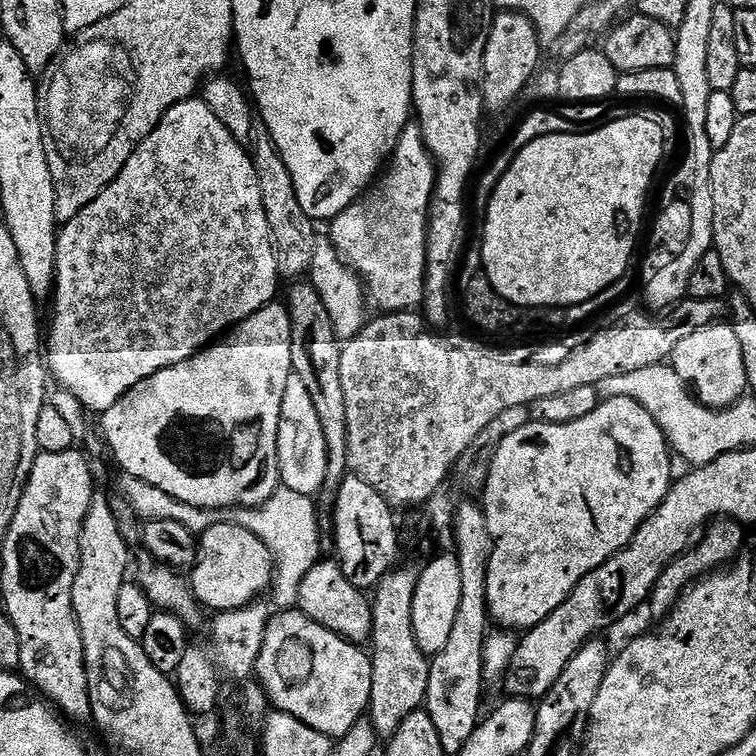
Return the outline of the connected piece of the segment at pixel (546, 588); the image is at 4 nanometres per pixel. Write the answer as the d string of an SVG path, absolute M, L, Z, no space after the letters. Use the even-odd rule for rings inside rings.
M610 398L601 400L599 406L594 410L594 414L586 414L586 418L581 418L579 422L566 422L565 424L537 424L529 422L514 434L502 438L498 450L492 459L492 465L488 471L488 479L482 485L484 500L482 507L486 514L486 522L490 526L490 534L494 538L494 554L490 554L490 566L486 574L486 598L488 599L488 614L493 621L496 620L501 629L504 630L527 630L538 626L578 586L586 574L598 570L598 566L605 564L615 552L623 550L634 538L634 534L646 522L646 518L654 509L666 498L669 488L674 483L672 476L672 460L668 439L664 437L664 431L658 426L658 422L645 408L638 406L630 398Z

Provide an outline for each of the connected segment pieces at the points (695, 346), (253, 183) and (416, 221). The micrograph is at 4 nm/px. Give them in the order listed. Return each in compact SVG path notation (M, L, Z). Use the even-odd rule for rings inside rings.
M731 323L711 324L698 334L690 334L672 351L670 366L682 378L688 391L707 408L731 408L748 392L746 362L742 362L742 345Z
M204 99L183 100L174 105L160 119L160 125L136 146L126 166L122 166L118 178L114 178L114 182L110 182L110 186L106 186L106 190L102 190L102 194L98 194L98 198L94 198L94 202L82 210L82 214L59 229L56 238L56 286L51 301L52 325L46 328L47 371L51 379L61 388L70 390L70 394L74 394L74 398L78 398L78 402L82 402L89 413L102 414L110 410L118 398L138 386L138 382L150 378L150 374L158 374L158 370L166 370L166 366L178 366L178 362L186 362L186 358L195 356L217 338L250 318L250 314L273 303L277 299L276 287L279 284L282 284L282 277L272 245L270 222L266 222L262 190L258 186L258 174L254 174L254 162L249 149L236 141L234 134L230 134L230 130L222 126L218 118L214 118Z
M410 122L402 130L383 175L371 185L369 191L346 206L346 210L342 210L342 214L330 222L332 245L345 265L360 277L367 299L371 303L373 300L381 313L407 312L423 305L424 276L428 273L428 207L432 204L432 192L436 189L437 171L432 153L424 144L419 123Z

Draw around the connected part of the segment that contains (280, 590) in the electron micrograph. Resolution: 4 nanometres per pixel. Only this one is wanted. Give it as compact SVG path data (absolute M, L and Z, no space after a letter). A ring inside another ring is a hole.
M127 474L119 477L124 487L127 503L133 513L141 521L170 518L170 522L182 522L186 530L193 532L197 538L210 526L215 524L237 524L250 534L262 538L266 550L270 550L274 565L274 579L270 589L271 603L280 610L292 610L298 605L298 590L302 586L302 578L322 559L320 552L320 516L316 513L316 500L306 494L298 494L295 490L279 487L264 504L253 508L199 508L190 506L190 502L178 502L178 498L170 498L166 490L158 490L158 486L150 486L150 482L142 482Z

